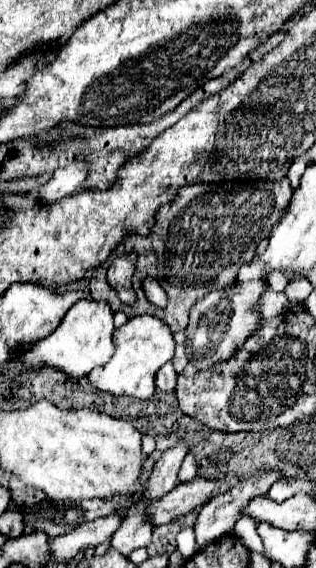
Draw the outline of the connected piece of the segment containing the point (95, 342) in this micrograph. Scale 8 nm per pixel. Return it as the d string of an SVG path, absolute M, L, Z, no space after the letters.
M81 299L67 311L61 325L55 329L55 333L51 333L51 337L45 337L43 341L31 345L29 349L23 349L23 353L19 353L17 359L21 359L23 363L35 369L43 365L51 365L71 377L87 375L91 373L93 367L107 363L115 353L113 315L115 313L107 301Z

